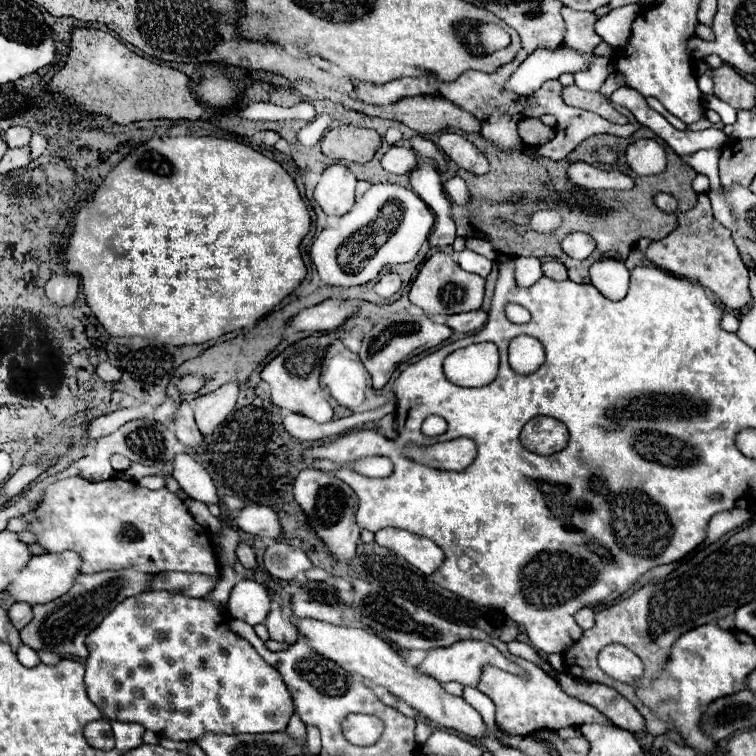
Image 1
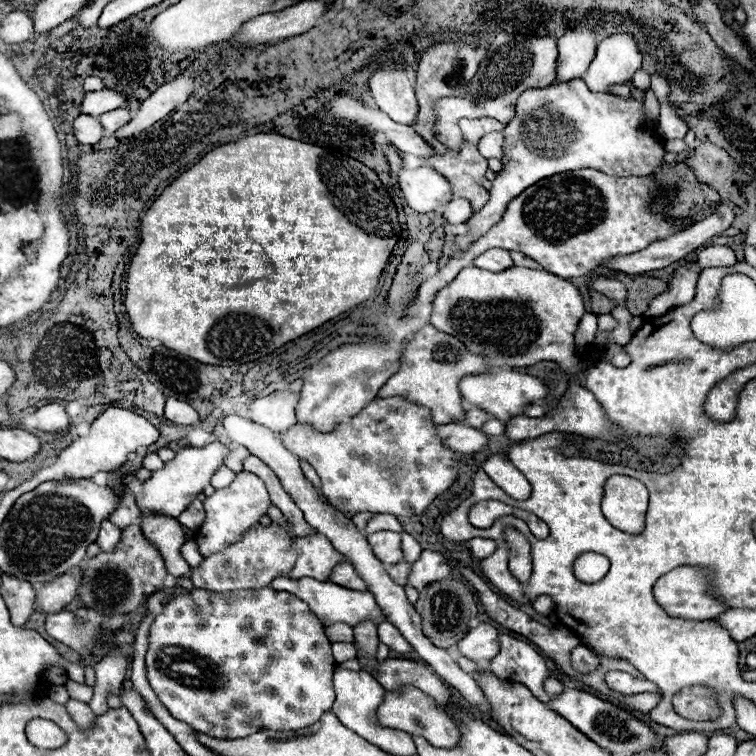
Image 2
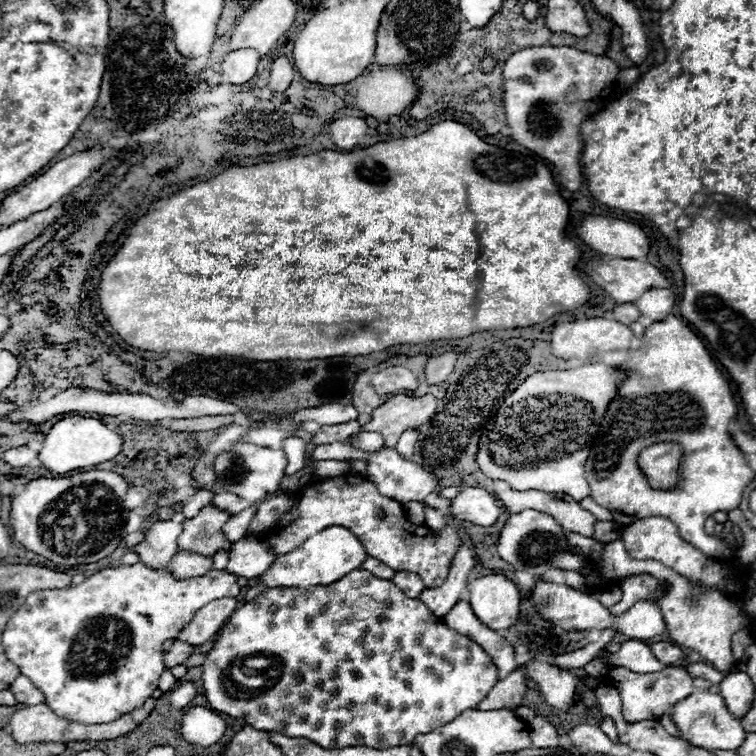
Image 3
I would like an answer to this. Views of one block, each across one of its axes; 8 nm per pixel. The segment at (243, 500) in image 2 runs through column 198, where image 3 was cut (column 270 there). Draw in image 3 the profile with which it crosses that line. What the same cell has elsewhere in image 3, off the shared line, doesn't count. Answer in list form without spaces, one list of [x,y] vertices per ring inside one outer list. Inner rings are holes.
[[[350,474],[318,480],[300,488],[298,502],[278,520],[278,532],[272,528],[270,532],[274,534],[264,534],[264,540],[270,544],[274,554],[286,554],[292,552],[308,536],[328,526],[348,528],[364,544],[368,556],[384,562],[392,570],[416,572],[424,580],[426,588],[438,588],[446,580],[450,560],[460,546],[460,538],[452,526],[446,526],[442,532],[432,532],[426,524],[410,524],[400,502],[384,498],[376,490],[376,484]],[[380,512],[384,512],[382,518]]]

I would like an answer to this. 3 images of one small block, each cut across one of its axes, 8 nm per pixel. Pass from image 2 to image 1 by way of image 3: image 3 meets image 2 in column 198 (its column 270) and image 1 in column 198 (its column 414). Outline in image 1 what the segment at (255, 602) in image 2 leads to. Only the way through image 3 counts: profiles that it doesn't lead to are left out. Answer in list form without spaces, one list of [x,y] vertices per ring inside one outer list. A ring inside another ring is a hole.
[[[142,592],[136,596],[130,596],[128,600],[120,602],[90,634],[86,640],[86,646],[90,650],[90,656],[86,658],[86,690],[90,700],[104,712],[108,720],[120,720],[120,722],[138,722],[146,730],[152,730],[156,734],[162,734],[164,738],[180,740],[180,742],[194,742],[206,732],[216,732],[216,734],[268,734],[268,732],[282,732],[288,726],[290,716],[294,714],[294,704],[290,698],[290,692],[286,690],[286,684],[282,682],[282,676],[270,668],[258,654],[256,650],[240,636],[228,630],[228,616],[222,614],[212,606],[212,602],[202,600],[202,598],[190,598],[190,596],[180,596],[180,594],[170,594],[170,592]]]

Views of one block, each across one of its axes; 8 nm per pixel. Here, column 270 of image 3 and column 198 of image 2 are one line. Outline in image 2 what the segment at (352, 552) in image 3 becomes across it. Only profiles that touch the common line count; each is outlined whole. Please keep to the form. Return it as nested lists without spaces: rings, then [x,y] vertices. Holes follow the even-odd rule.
[[[270,522],[270,526],[256,524],[238,542],[228,548],[204,558],[198,568],[192,568],[190,580],[194,588],[204,590],[256,590],[272,584],[274,578],[286,576],[296,562],[296,552],[292,552],[292,540],[296,538],[292,524],[288,526]]]

